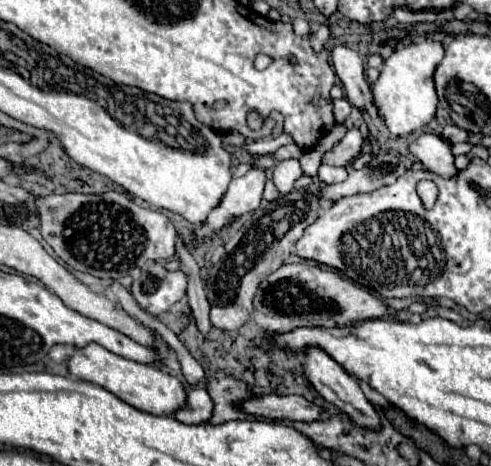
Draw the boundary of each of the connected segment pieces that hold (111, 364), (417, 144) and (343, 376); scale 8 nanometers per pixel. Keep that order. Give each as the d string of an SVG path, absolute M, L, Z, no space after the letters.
M98 344L76 348L74 354L68 358L68 372L72 376L80 376L80 380L106 388L126 404L148 414L172 414L174 410L178 410L178 406L182 406L182 402L186 402L186 392L178 378L148 364L140 364L136 360L112 354Z
M420 134L418 138L410 140L408 150L412 156L416 156L426 170L450 178L454 176L458 170L454 168L454 156L450 152L450 142L446 142L442 136L438 134Z
M308 348L308 350L304 352L304 370L306 370L306 376L308 376L308 380L312 382L312 386L318 390L318 394L320 394L326 402L334 404L338 410L342 410L344 414L348 414L348 416L354 420L354 424L358 424L360 428L380 430L380 426L382 426L382 424L380 424L380 416L378 416L378 412L374 410L374 406L366 400L360 384L358 384L350 374L346 374L346 372L340 368L340 364L334 362L326 352L322 352L322 350L318 350L318 348Z

